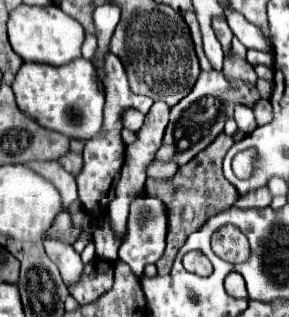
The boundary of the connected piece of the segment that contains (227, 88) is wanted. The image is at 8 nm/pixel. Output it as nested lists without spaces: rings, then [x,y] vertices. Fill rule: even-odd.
[[[219,70],[201,72],[193,90],[171,108],[171,120],[163,136],[163,146],[159,148],[155,160],[175,160],[179,166],[189,162],[223,132],[225,120],[233,116],[235,104],[253,108],[259,100],[261,94],[255,84],[245,84],[243,80],[227,80]]]

